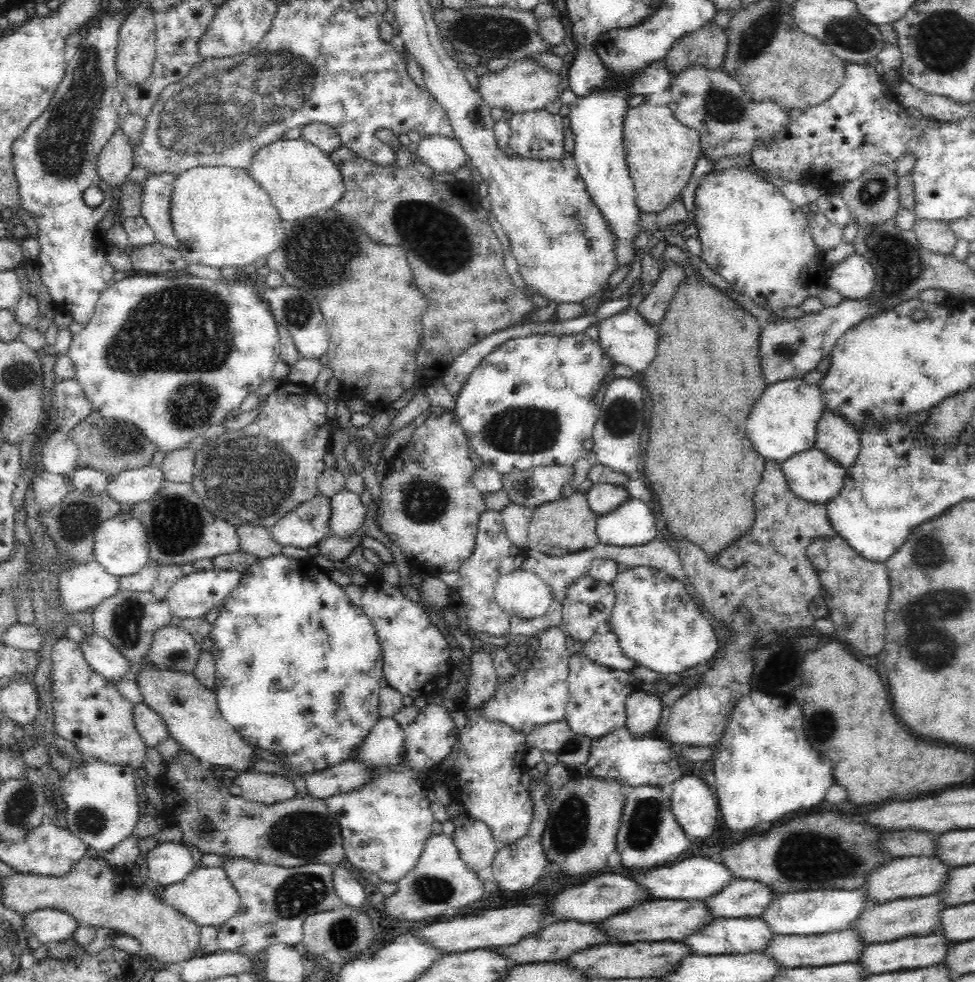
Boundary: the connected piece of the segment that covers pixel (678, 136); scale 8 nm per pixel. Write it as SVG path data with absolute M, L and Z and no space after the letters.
M641 103L628 108L623 122L625 161L636 190L636 205L642 213L658 215L686 188L700 151L703 150L696 129L682 124L669 105Z

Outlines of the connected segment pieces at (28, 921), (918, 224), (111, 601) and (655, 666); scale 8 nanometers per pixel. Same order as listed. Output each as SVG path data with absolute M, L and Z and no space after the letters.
M45 908L22 915L28 934L34 934L42 943L57 942L73 936L80 924L62 909Z
M915 219L913 232L920 246L933 253L952 255L957 237L949 223L932 219Z
M130 590L118 591L116 596L110 596L110 598L103 600L100 604L93 607L91 611L93 613L94 632L108 640L134 666L144 661L151 648L151 638L154 636L154 633L159 628L168 626L172 617L166 600L159 601L151 592L132 592Z
M651 566L621 568L615 576L614 588L616 602L608 618L610 631L618 637L622 653L638 666L645 666L660 674L672 674L671 678L676 678L688 668L710 661L717 652L719 638L716 625L692 600L684 583L668 576L667 572Z

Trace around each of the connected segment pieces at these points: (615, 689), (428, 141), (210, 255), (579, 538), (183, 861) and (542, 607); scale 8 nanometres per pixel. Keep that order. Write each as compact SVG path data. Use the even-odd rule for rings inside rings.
M579 652L569 659L568 702L565 720L572 731L593 739L625 726L627 712L626 698L640 690L640 680L632 671L612 670L591 662L585 652Z
M424 136L416 145L416 155L420 161L432 168L435 175L456 173L467 165L467 154L457 139L444 136Z
M200 166L190 168L183 171L178 177L175 178L173 188L173 196L171 201L171 221L174 230L174 235L178 240L178 252L182 253L187 264L203 264L204 266L213 266L214 268L224 268L224 266L233 266L234 268L246 268L248 265L260 265L264 260L260 260L262 256L268 256L274 253L278 244L284 238L284 230L282 226L284 221L280 218L275 204L270 202L270 196L264 192L264 188L257 184L247 169L244 168L229 168L229 166Z
M574 490L569 497L537 506L529 522L528 548L553 557L590 550L599 543L596 534L598 517L588 504L587 493L579 490Z
M158 843L146 854L150 881L159 888L182 882L194 870L195 863L187 845Z
M520 568L500 576L495 599L505 613L530 620L546 614L553 592L536 573Z

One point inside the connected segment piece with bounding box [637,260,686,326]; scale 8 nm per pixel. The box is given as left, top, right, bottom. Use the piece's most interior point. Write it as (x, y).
(651, 309)

